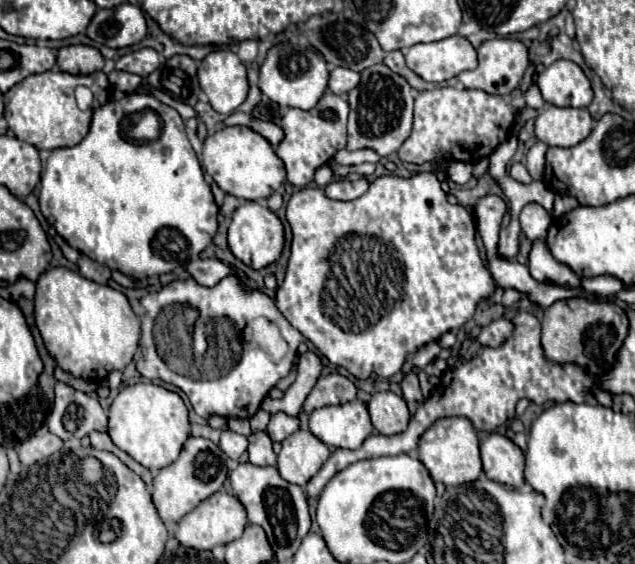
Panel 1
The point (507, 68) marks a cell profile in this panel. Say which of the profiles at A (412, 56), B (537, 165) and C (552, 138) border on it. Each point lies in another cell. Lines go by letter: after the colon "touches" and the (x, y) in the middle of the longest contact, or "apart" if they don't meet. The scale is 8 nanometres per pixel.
A: touches (471, 69)
B: apart
C: apart

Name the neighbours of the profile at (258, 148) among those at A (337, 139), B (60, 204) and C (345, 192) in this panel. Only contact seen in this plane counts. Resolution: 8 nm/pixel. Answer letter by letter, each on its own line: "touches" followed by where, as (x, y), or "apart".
A: touches (282, 163)
B: touches (202, 165)
C: apart

